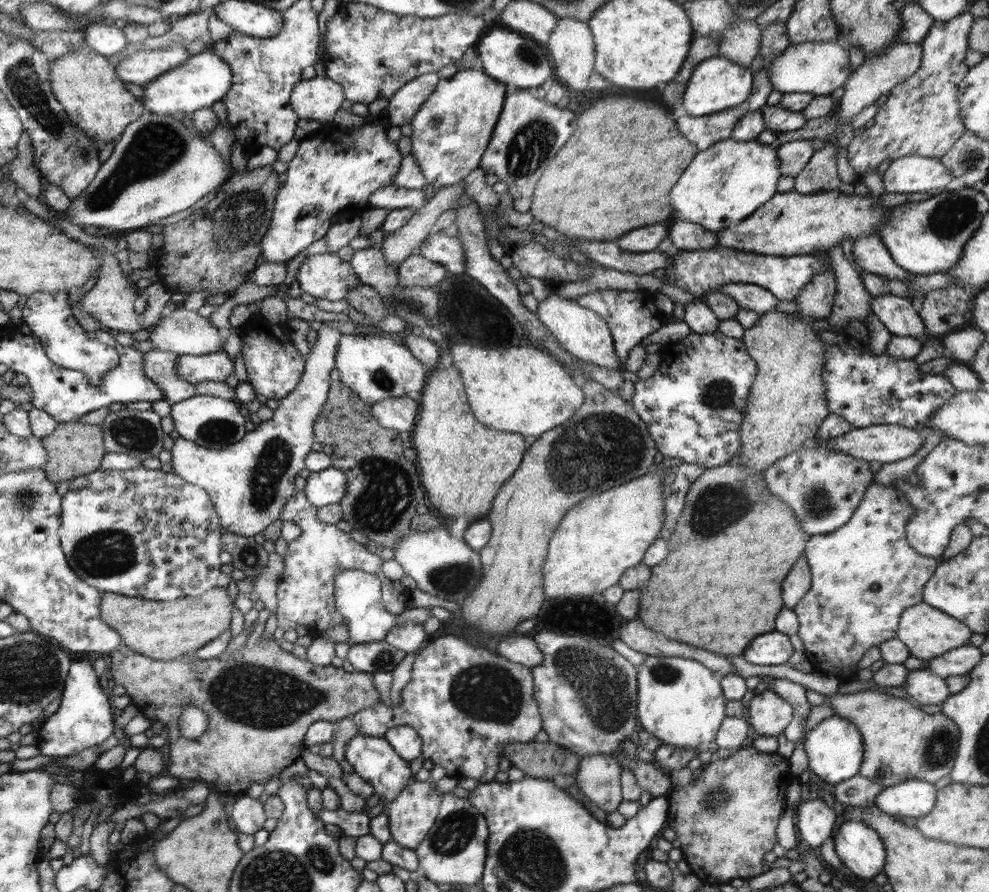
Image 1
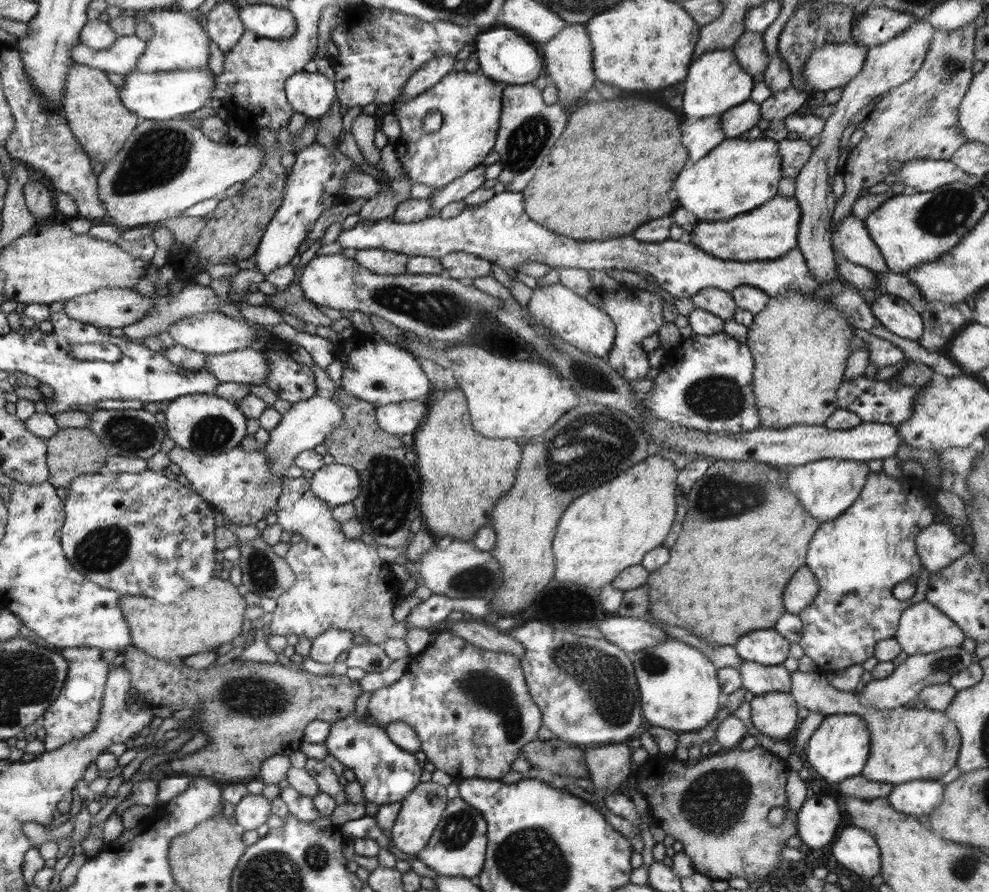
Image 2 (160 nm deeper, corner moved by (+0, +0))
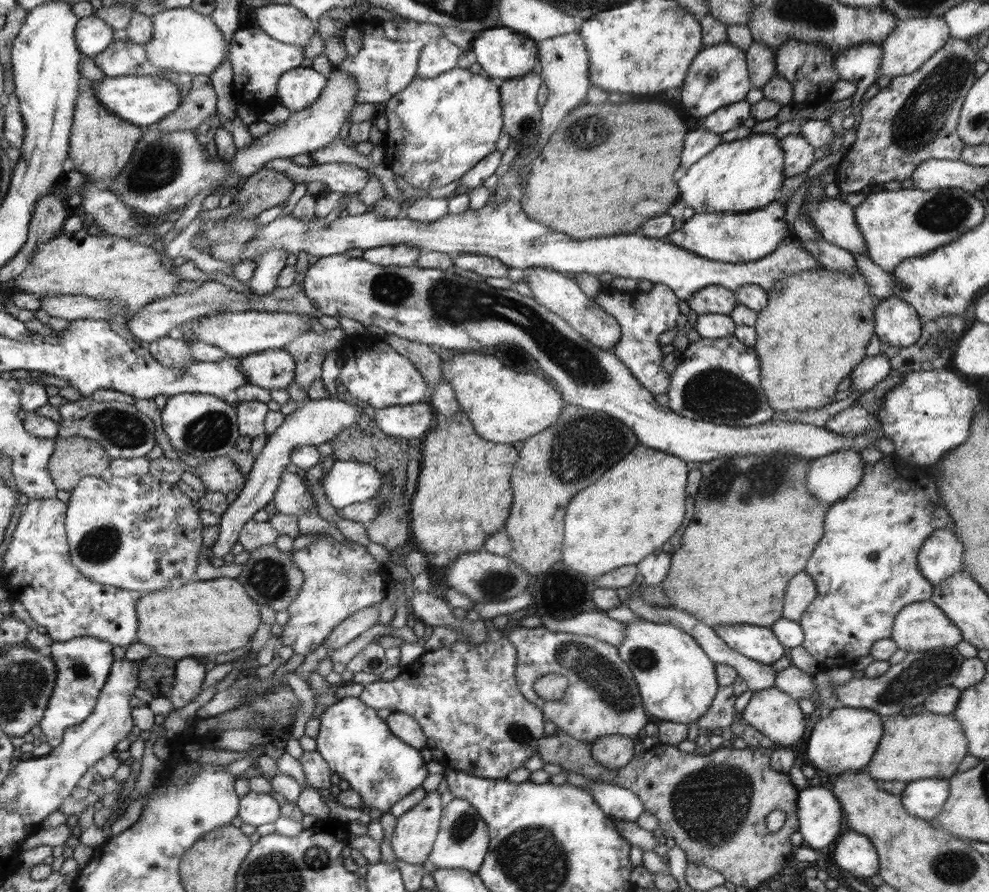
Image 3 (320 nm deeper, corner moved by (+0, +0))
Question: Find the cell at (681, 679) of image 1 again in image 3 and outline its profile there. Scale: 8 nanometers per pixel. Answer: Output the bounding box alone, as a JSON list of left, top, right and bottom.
[617,619,721,725]

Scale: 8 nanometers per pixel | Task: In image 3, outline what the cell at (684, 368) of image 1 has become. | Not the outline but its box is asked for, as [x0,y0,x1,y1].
[666,334,775,427]

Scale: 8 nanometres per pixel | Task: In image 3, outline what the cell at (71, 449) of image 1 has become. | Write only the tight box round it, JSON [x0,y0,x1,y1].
[47,436,112,490]

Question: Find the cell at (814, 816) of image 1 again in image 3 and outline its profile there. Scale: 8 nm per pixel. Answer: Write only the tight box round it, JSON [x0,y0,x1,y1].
[797,787,843,850]

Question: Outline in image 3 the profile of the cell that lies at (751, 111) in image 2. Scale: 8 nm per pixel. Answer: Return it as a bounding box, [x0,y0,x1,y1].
[704,100,751,135]

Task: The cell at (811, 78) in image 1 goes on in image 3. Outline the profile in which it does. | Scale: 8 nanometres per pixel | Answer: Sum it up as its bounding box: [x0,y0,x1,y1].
[833,44,882,90]

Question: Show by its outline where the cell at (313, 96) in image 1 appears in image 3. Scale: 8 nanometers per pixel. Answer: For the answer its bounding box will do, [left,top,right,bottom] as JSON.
[277,67,328,112]

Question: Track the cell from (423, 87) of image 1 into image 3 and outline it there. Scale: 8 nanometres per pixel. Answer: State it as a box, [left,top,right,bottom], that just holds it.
[416,36,465,78]

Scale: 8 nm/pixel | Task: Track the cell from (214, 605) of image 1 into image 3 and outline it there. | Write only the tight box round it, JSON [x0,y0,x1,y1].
[137,577,260,659]

